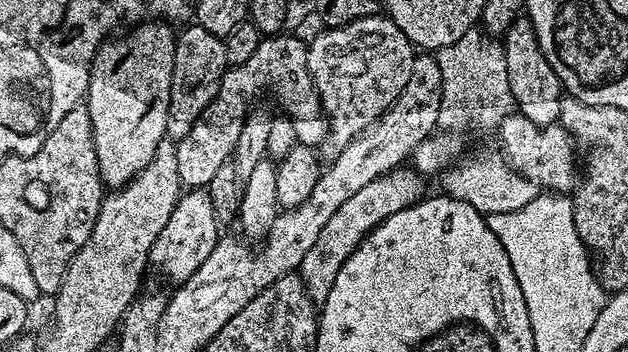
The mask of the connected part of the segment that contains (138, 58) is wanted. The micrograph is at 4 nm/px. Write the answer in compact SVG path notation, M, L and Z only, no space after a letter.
M167 22L143 23L136 23L132 32L124 36L116 35L104 43L95 55L91 80L87 84L85 107L93 126L93 146L97 150L99 176L107 190L124 188L136 174L145 170L157 154L159 144L167 136L176 33L171 32L172 25Z

